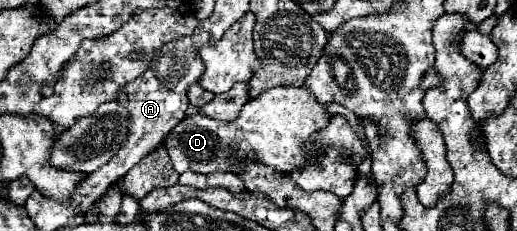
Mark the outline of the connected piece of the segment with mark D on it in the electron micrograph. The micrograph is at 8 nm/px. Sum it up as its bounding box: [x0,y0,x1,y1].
[164,87,332,175]

